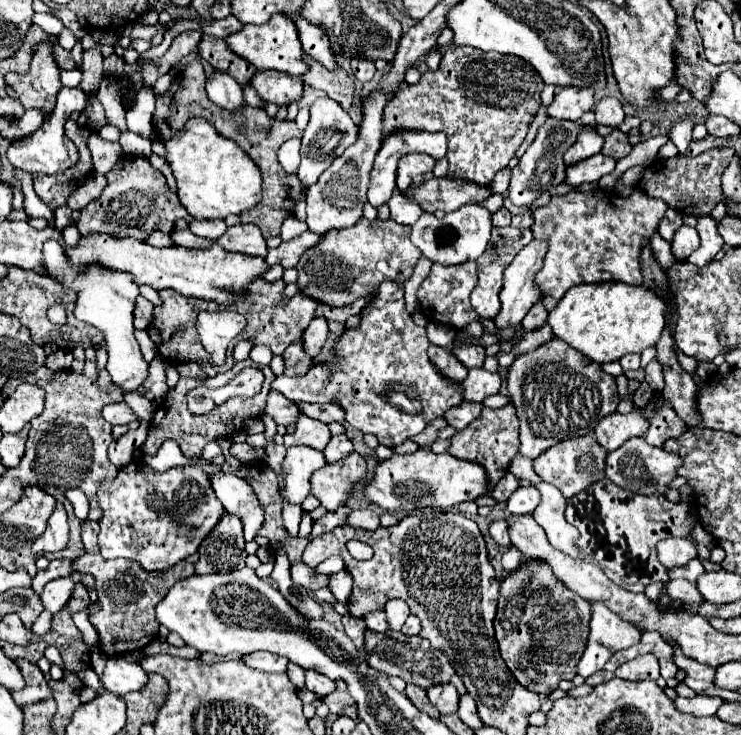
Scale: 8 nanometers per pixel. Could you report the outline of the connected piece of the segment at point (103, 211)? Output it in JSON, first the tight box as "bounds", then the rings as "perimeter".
{"bounds":[76,157,188,239],"perimeter":[[[120,157],[120,161],[106,173],[108,185],[98,199],[90,201],[82,211],[76,227],[82,235],[108,233],[116,237],[136,237],[144,239],[152,231],[170,233],[174,229],[174,219],[188,215],[186,209],[178,205],[178,195],[170,191],[166,177],[154,169],[146,157]]]}

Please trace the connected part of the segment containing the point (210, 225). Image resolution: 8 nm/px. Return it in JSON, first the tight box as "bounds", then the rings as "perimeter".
{"bounds":[188,219,228,239],"perimeter":[[[210,219],[210,221],[192,221],[188,227],[194,235],[204,237],[204,239],[218,239],[220,233],[224,233],[228,227],[222,219]]]}

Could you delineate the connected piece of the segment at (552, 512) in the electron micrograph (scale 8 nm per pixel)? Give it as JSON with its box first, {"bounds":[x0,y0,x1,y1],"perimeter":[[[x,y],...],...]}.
{"bounds":[534,483,578,557],"perimeter":[[[538,483],[534,485],[540,491],[540,505],[534,509],[534,519],[536,523],[546,531],[548,541],[560,549],[562,553],[570,555],[570,557],[578,557],[578,547],[576,547],[576,539],[578,539],[578,529],[572,527],[566,517],[564,517],[564,509],[566,509],[566,497],[550,483]]]}

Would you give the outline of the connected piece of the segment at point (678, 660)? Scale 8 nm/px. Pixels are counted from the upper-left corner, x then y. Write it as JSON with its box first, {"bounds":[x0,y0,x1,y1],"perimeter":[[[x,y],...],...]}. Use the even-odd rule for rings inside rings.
{"bounds":[668,641,714,693],"perimeter":[[[668,641],[674,649],[674,665],[682,671],[686,671],[686,685],[690,689],[694,689],[696,693],[702,693],[704,689],[712,687],[712,679],[714,679],[714,669],[710,665],[700,665],[698,661],[692,661],[690,657],[686,657],[676,645],[674,641]]]}

